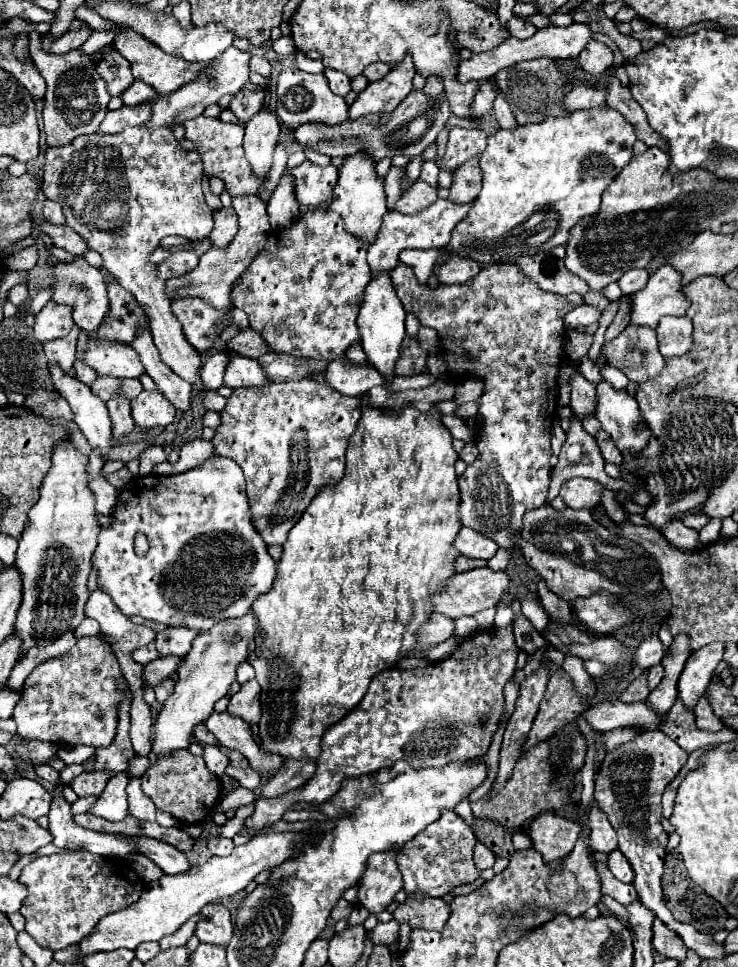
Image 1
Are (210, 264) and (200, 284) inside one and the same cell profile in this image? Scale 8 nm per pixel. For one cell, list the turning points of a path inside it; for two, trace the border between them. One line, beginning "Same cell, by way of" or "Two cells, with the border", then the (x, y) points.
Same cell, by way of (204, 275)

